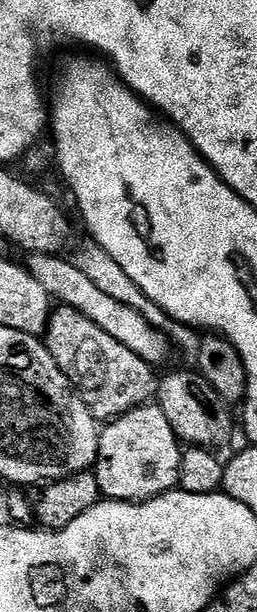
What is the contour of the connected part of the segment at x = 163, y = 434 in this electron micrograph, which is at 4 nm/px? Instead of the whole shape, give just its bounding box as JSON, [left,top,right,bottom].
[95,402,182,500]

